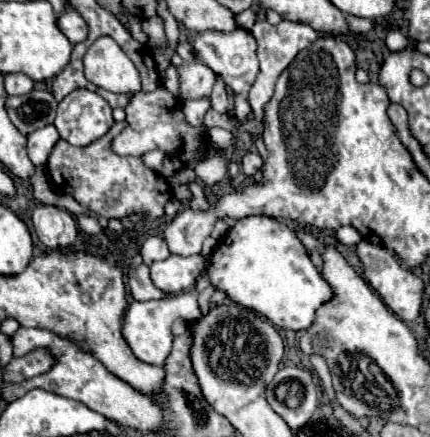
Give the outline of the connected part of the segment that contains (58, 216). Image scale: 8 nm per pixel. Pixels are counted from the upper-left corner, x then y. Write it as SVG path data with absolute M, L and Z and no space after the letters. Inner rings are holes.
M37 205L31 219L37 237L45 247L65 251L75 245L77 225L69 211L51 205Z

